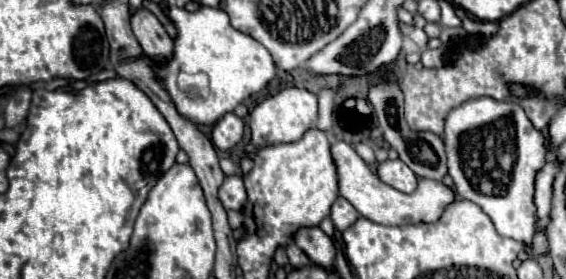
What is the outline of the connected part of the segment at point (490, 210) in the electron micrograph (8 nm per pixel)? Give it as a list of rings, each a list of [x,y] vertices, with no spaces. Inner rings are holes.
[[[473,97],[447,113],[443,145],[447,155],[447,173],[455,183],[455,193],[461,199],[479,205],[491,217],[499,235],[531,245],[531,237],[535,233],[535,223],[537,223],[535,177],[539,169],[543,169],[547,159],[547,137],[533,127],[529,117],[525,115],[525,109],[515,101]]]

